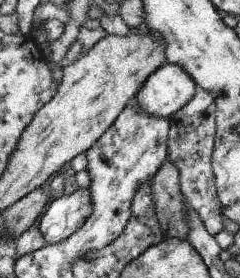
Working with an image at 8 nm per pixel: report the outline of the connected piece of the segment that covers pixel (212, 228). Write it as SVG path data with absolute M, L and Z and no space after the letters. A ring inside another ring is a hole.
M196 87L194 96L167 118L169 130L166 140L166 160L174 164L178 171L178 184L181 195L200 218L208 234L214 236L223 230L224 218L219 200L214 190L214 177L211 169L211 154L215 136L215 106L213 95Z

